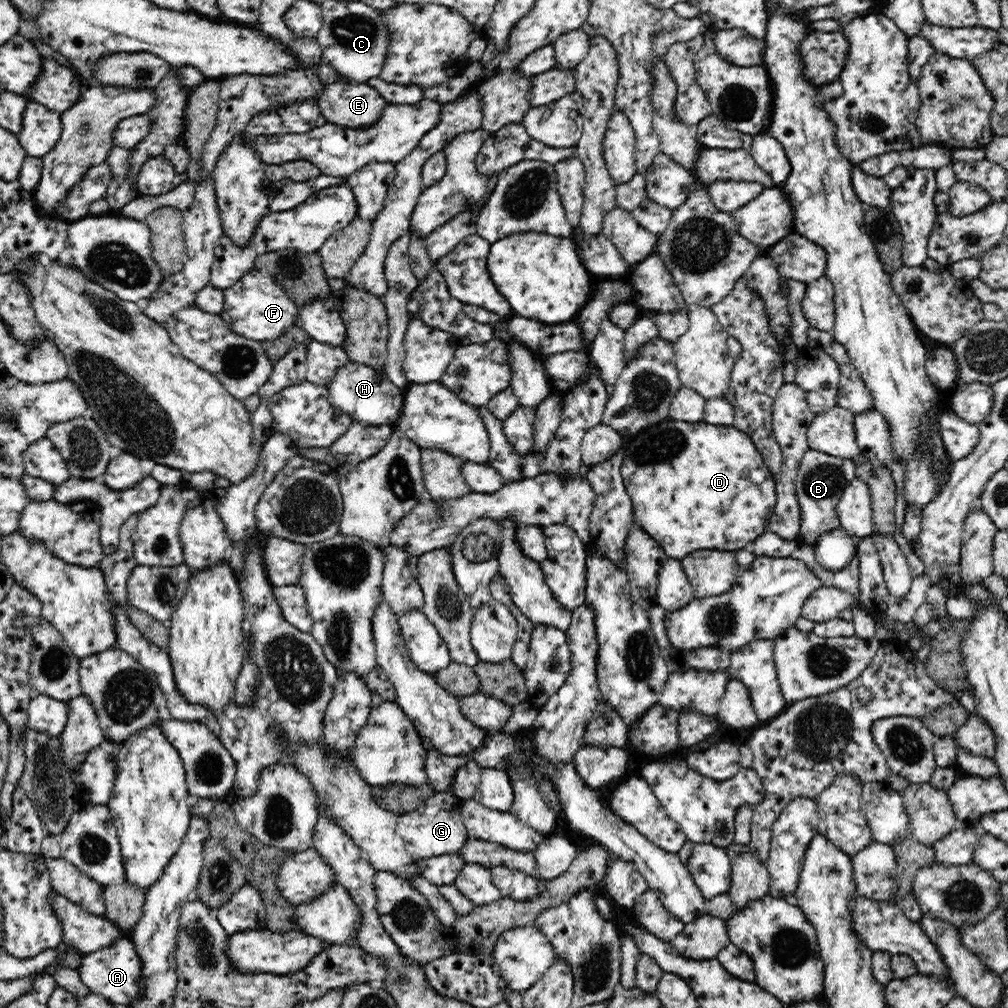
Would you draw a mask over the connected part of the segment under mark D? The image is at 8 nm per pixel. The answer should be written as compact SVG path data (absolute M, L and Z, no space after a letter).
M668 418L628 440L622 454L621 476L632 499L634 520L670 559L681 561L694 551L745 549L767 530L776 504L776 479L763 465L762 455L753 441L738 428Z

